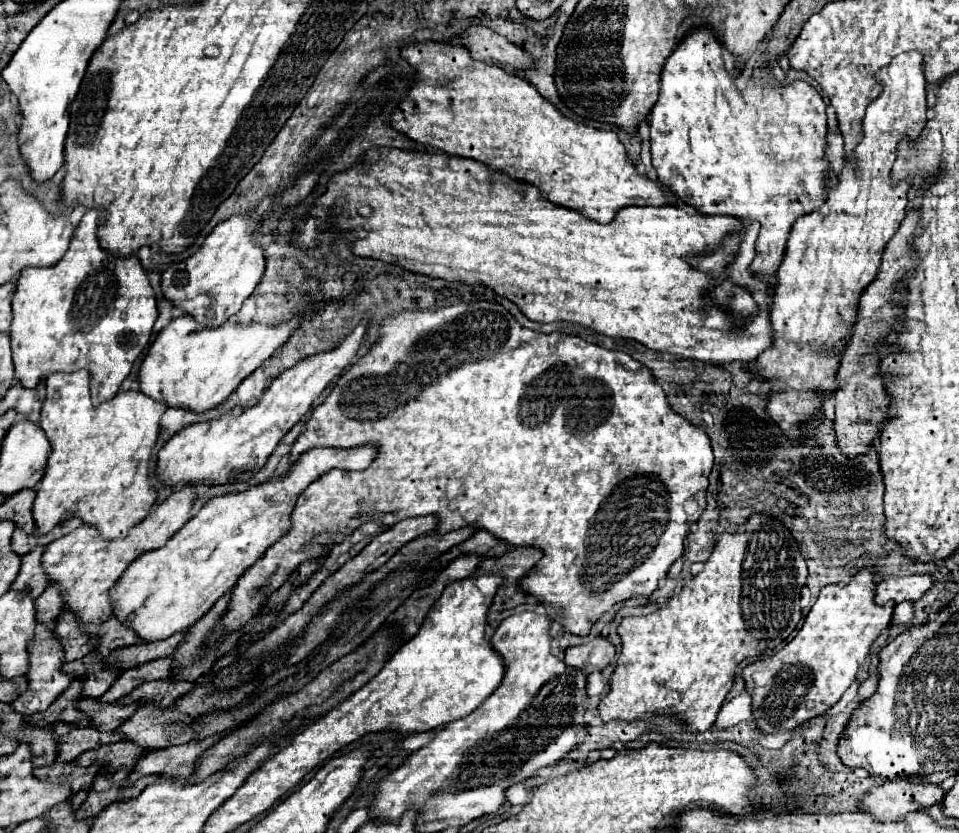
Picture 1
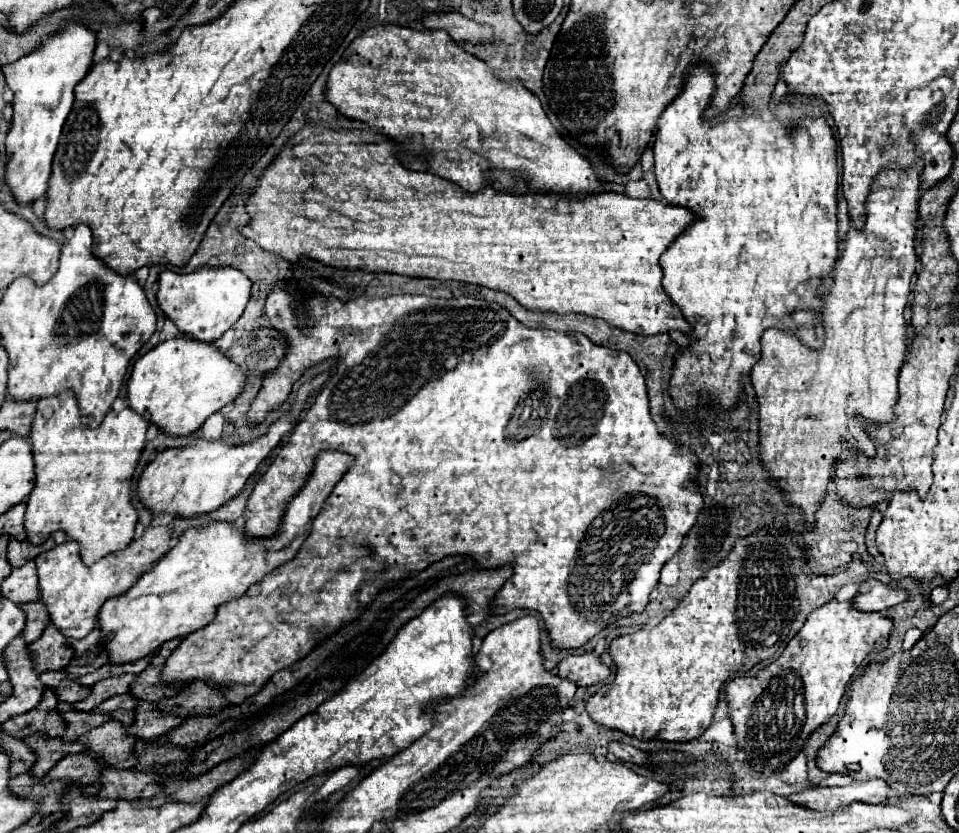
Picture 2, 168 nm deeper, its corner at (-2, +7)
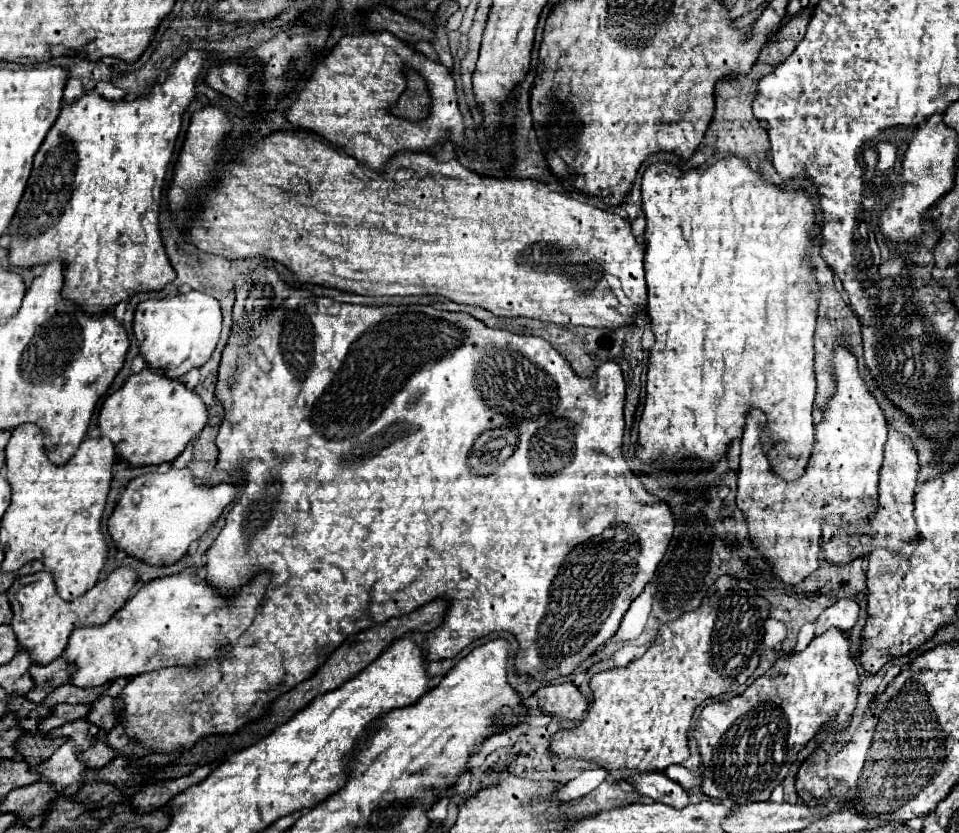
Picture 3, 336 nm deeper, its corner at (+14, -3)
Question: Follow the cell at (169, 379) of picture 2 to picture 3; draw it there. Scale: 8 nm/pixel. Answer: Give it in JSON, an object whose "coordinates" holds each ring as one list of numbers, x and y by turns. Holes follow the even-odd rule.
{"coordinates":[[142,369,102,403,98,429,102,437,114,443,118,461,126,461,130,467,142,467,172,463,200,435,206,421,208,411,194,391,150,369]]}

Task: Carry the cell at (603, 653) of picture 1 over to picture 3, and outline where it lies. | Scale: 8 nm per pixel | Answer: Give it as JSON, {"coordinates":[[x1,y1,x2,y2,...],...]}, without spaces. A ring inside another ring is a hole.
{"coordinates":[[554,683,536,691,540,711,560,719,576,721,584,715,588,701,574,683]]}

